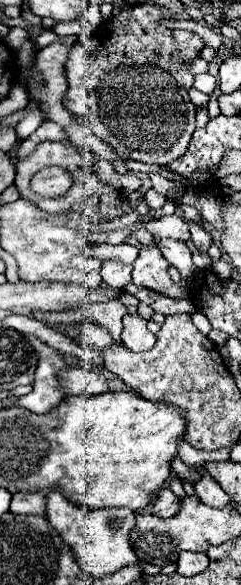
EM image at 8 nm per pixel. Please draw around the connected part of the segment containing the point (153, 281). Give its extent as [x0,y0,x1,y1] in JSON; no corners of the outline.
[133,245,191,299]

